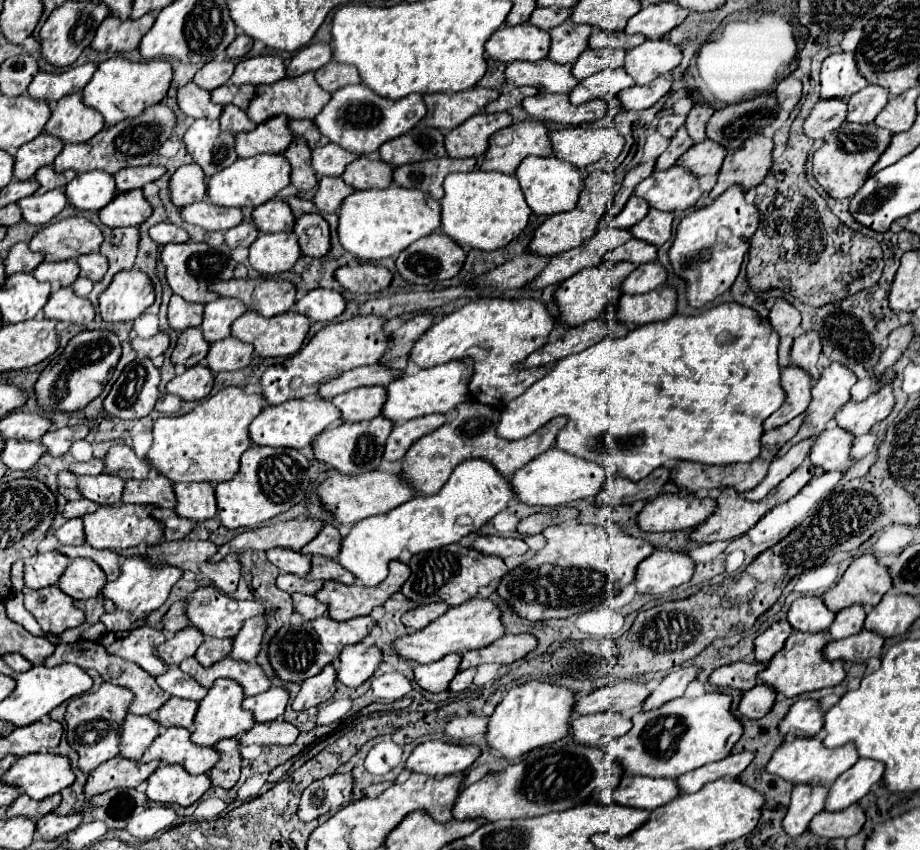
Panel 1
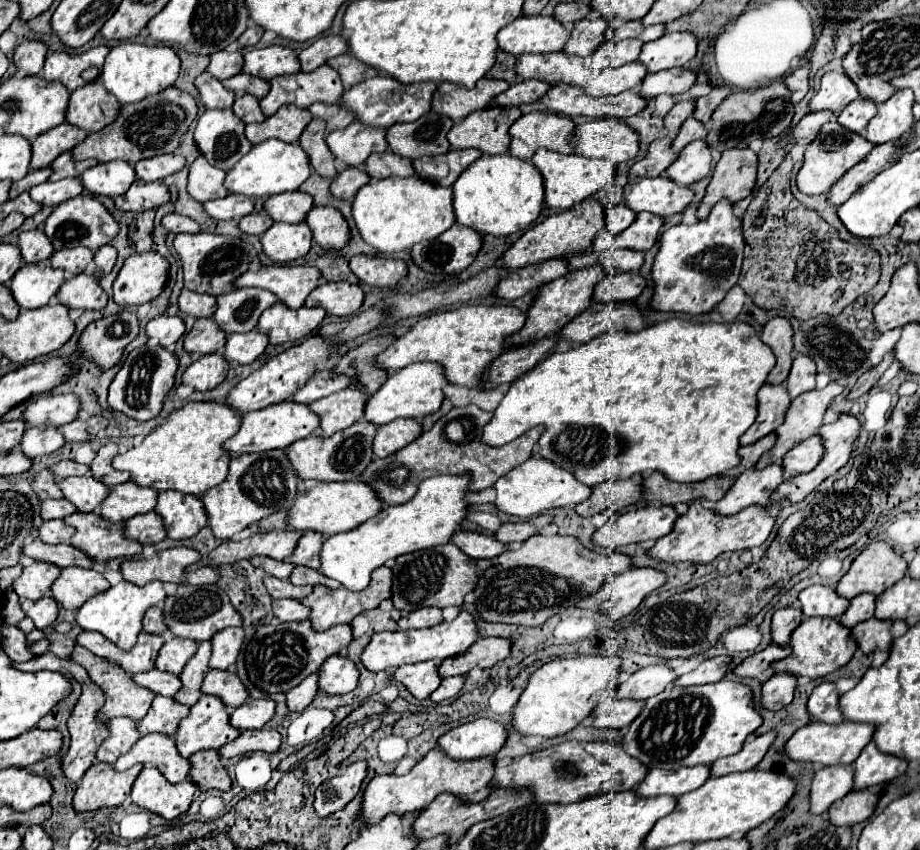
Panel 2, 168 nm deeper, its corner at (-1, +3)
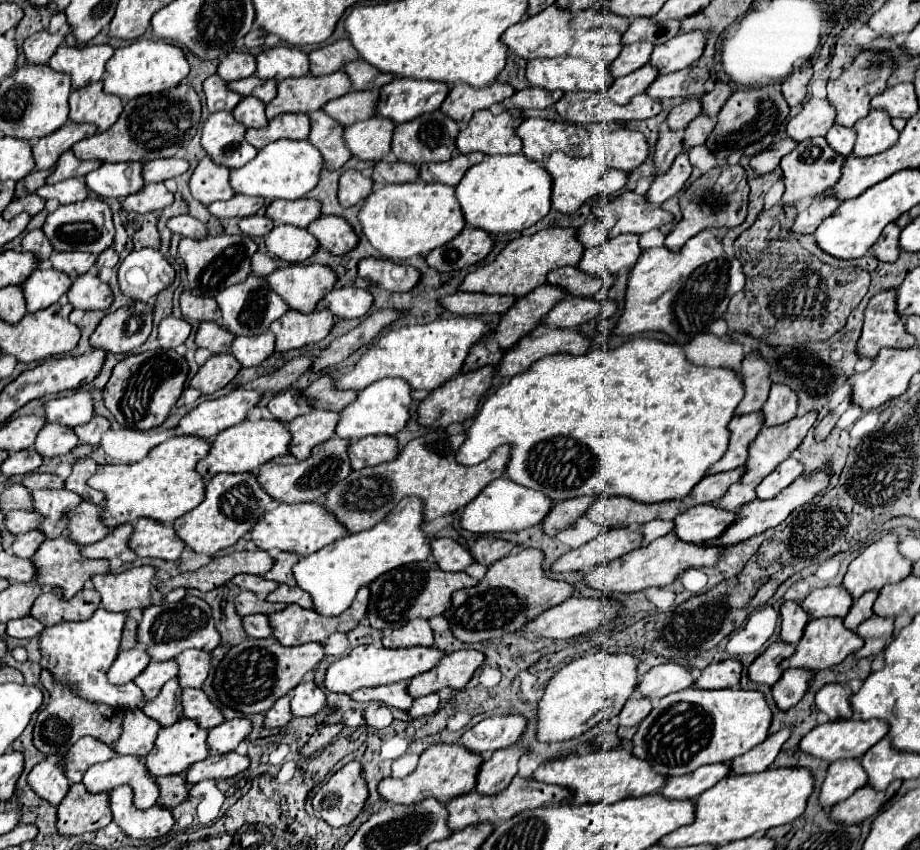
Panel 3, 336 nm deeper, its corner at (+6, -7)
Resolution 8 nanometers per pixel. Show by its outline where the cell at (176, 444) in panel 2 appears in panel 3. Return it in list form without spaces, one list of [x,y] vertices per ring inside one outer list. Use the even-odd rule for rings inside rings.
[[[178,435],[160,445],[156,445],[138,463],[116,463],[100,465],[98,471],[88,479],[90,487],[104,491],[106,499],[102,503],[102,517],[106,525],[118,527],[122,523],[132,523],[140,517],[152,517],[162,523],[172,523],[186,511],[198,507],[206,495],[204,477],[196,471],[200,459],[208,455],[212,441],[200,439],[196,435]]]

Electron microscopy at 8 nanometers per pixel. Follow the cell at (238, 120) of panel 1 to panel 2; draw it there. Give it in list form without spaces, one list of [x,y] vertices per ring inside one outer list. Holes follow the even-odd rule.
[[[241,93],[235,103],[233,103],[233,113],[243,119],[245,123],[261,123],[265,121],[267,117],[261,113],[261,107],[259,107],[259,99],[253,97],[251,93]]]

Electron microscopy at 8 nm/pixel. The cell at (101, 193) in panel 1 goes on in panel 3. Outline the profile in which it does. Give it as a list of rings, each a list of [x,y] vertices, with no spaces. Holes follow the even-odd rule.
[[[102,163],[86,175],[86,187],[96,197],[122,199],[144,187],[142,163]]]

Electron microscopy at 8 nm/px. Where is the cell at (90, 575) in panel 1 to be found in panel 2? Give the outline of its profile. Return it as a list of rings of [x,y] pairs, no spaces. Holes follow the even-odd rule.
[[[69,567],[63,569],[57,581],[51,585],[51,597],[59,607],[79,609],[87,599],[109,589],[109,581],[95,569]]]

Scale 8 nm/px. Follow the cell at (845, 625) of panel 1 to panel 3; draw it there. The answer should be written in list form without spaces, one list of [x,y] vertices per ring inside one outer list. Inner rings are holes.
[[[872,591],[872,593],[866,593],[866,595],[862,595],[860,599],[856,599],[856,601],[852,603],[848,615],[844,617],[844,625],[854,631],[862,621],[866,621],[868,617],[872,617],[872,603],[874,603],[876,597],[878,597],[878,593]]]

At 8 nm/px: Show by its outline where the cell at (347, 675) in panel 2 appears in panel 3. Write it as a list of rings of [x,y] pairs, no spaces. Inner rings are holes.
[[[314,681],[300,683],[292,691],[292,715],[294,717],[310,717],[326,709],[326,691],[318,687]]]

